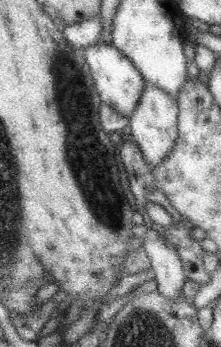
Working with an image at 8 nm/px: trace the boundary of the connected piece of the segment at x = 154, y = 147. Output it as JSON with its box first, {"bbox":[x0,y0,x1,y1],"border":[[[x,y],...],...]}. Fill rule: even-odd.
{"bbox":[128,82,178,169],"border":[[[144,82],[137,106],[133,108],[133,112],[129,116],[128,125],[131,141],[135,142],[137,149],[143,154],[149,169],[153,169],[153,166],[157,166],[159,162],[163,161],[165,154],[169,154],[169,150],[173,148],[178,132],[177,116],[176,99],[149,82]]]}

